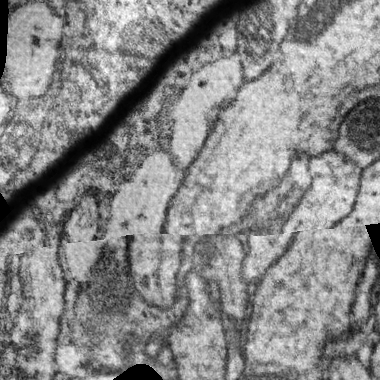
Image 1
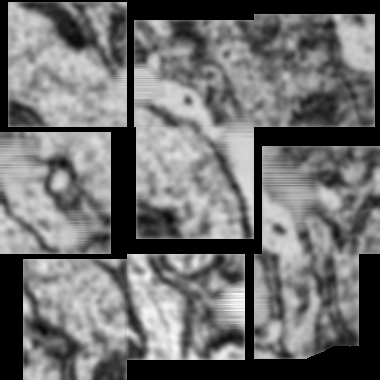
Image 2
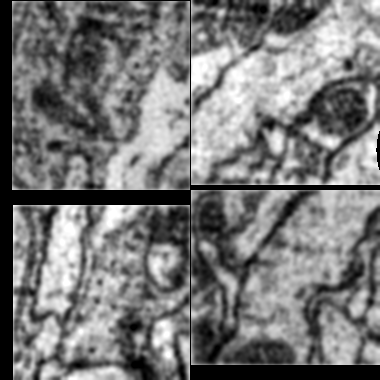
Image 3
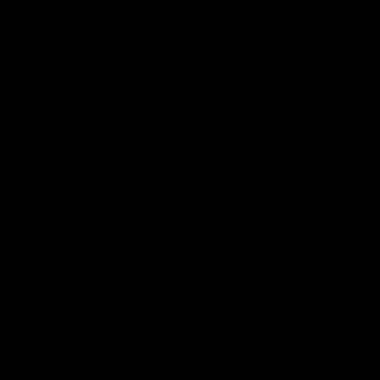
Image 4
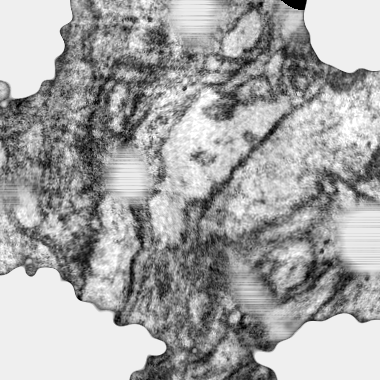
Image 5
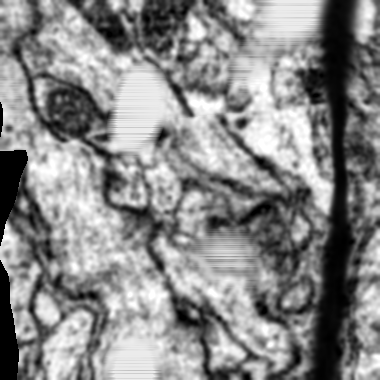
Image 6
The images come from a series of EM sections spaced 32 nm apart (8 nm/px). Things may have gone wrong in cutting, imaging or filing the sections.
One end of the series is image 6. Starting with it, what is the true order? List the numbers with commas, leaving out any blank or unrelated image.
6, 5, 3, 1, 2

